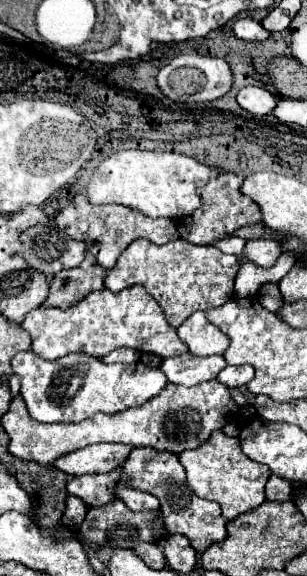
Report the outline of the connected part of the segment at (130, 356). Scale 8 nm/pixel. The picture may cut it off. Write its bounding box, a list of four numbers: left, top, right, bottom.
[102,347,138,363]

